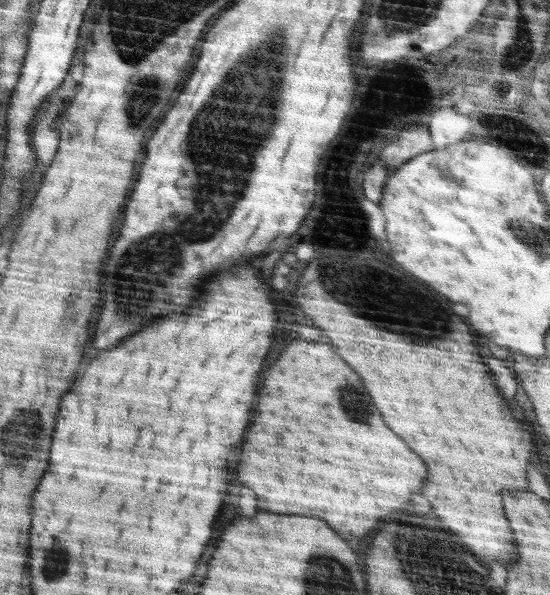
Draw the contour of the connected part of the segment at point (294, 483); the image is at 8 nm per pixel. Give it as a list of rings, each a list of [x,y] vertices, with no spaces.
[[[294,340],[292,344],[288,344],[282,350],[278,360],[266,370],[266,374],[262,378],[262,384],[260,384],[258,406],[256,406],[256,412],[252,414],[252,426],[248,426],[248,434],[246,434],[242,454],[240,454],[240,464],[238,464],[238,478],[240,478],[242,484],[246,484],[248,488],[252,488],[256,492],[258,508],[268,510],[268,512],[276,512],[276,514],[312,514],[312,516],[324,518],[324,522],[328,522],[338,534],[344,534],[344,538],[352,538],[354,542],[358,542],[360,538],[370,534],[366,528],[380,526],[380,522],[386,516],[390,516],[392,512],[400,514],[400,510],[408,508],[410,494],[418,492],[422,488],[422,484],[426,482],[426,476],[428,476],[428,470],[426,470],[426,464],[422,462],[422,458],[418,454],[410,452],[406,442],[400,436],[396,436],[382,422],[382,416],[374,408],[374,404],[370,402],[370,394],[366,392],[358,374],[352,368],[348,368],[346,362],[340,356],[336,356],[336,352],[332,350],[330,344]]]

